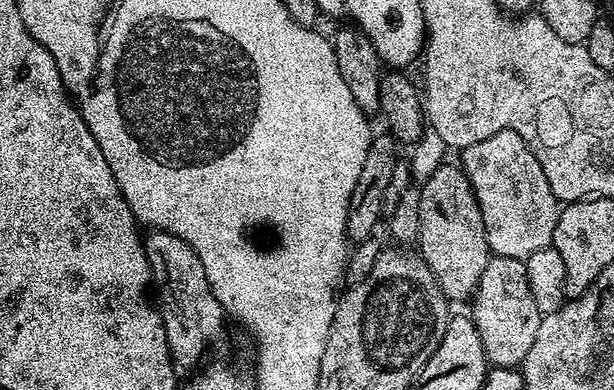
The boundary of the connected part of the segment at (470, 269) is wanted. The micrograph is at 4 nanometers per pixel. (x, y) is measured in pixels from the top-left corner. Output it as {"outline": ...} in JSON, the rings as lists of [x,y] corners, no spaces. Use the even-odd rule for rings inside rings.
{"outline":[[[443,162],[431,176],[421,181],[416,248],[447,300],[469,301],[473,297],[480,274],[484,272],[484,266],[488,266],[492,253],[480,206],[461,167],[454,165],[453,168],[450,162]]]}

